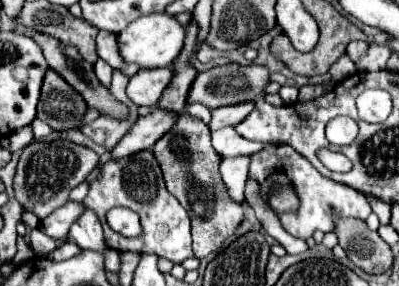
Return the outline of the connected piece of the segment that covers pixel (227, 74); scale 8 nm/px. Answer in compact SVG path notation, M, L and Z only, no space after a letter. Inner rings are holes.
M224 65L224 67L214 67L210 71L202 71L196 75L194 83L190 85L190 95L186 97L186 105L190 103L200 103L208 109L224 107L224 105L238 105L246 101L258 101L266 95L266 87L270 83L268 69L262 65Z

